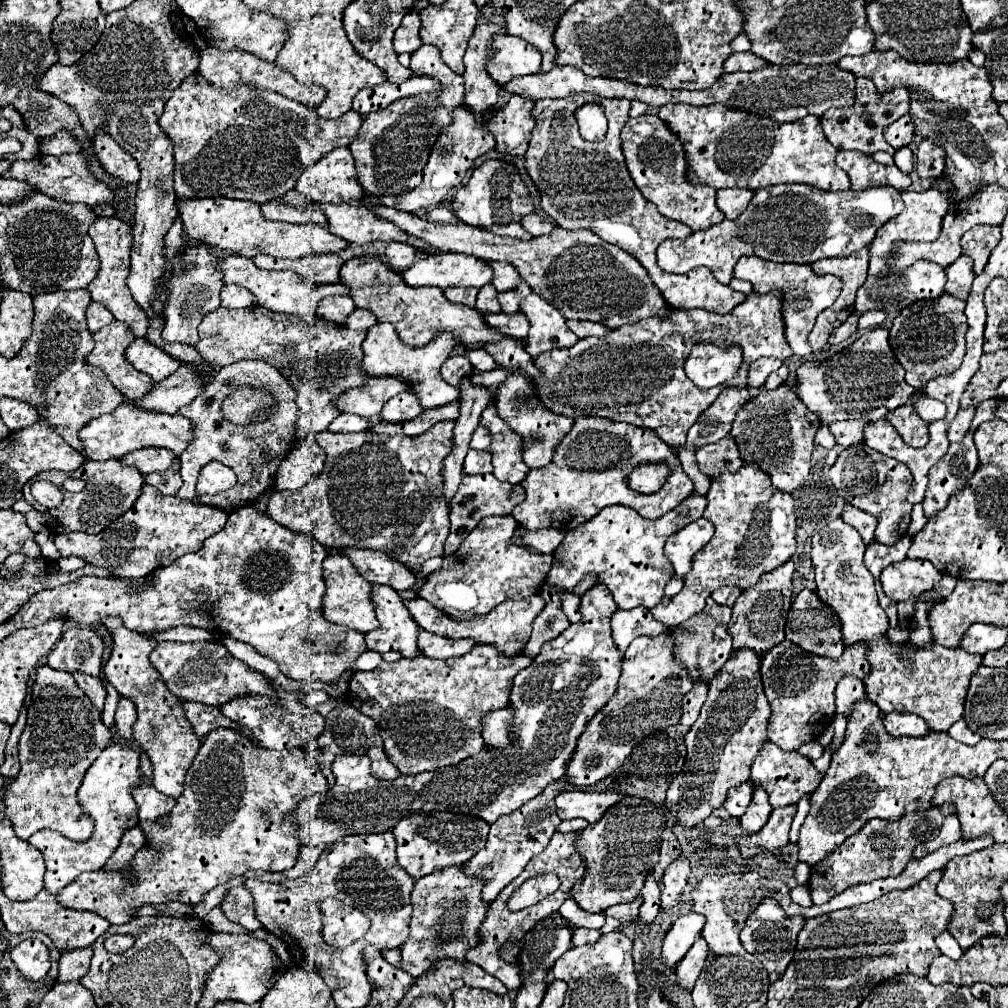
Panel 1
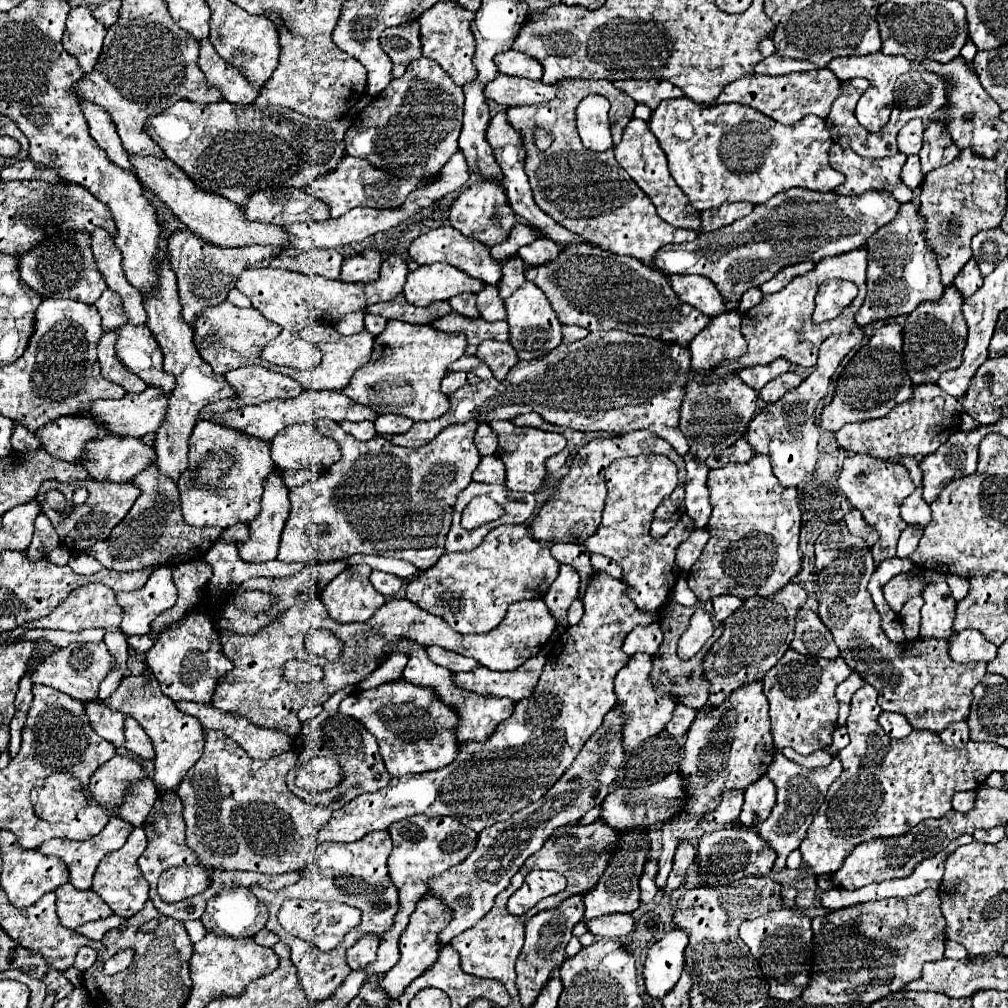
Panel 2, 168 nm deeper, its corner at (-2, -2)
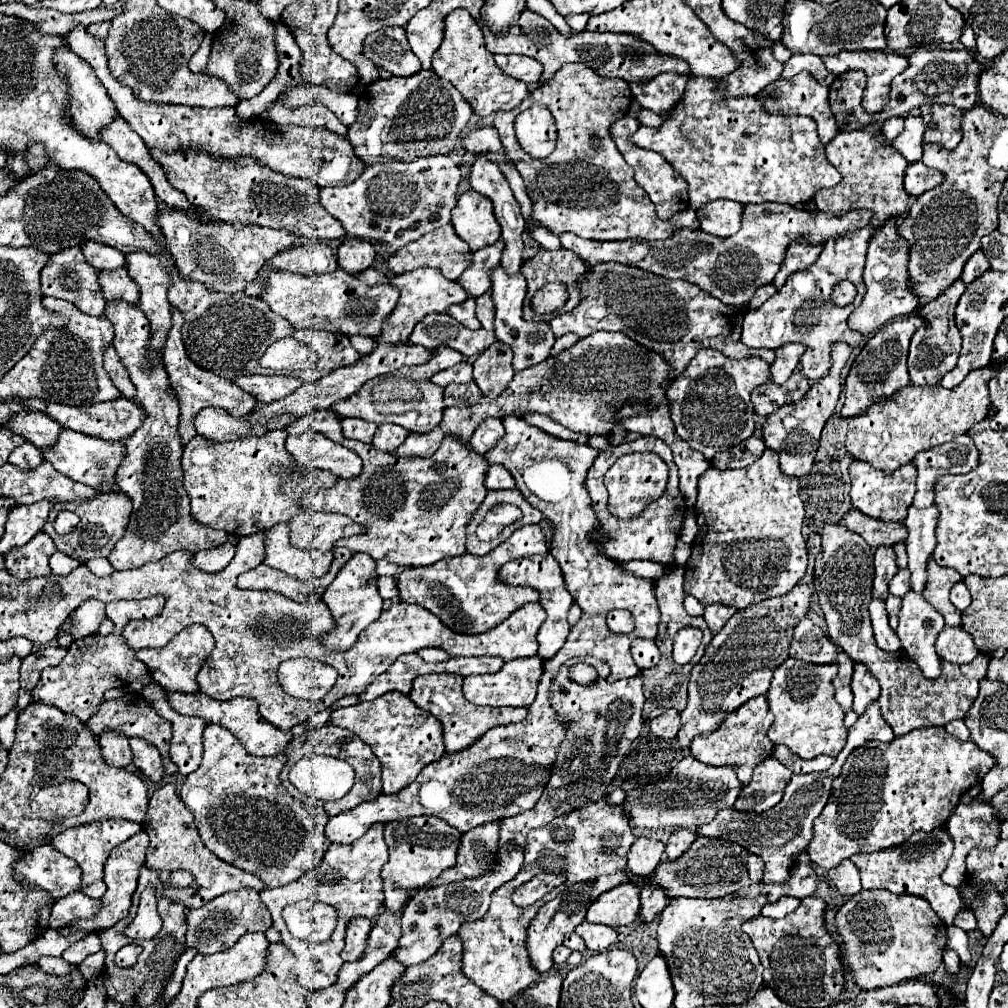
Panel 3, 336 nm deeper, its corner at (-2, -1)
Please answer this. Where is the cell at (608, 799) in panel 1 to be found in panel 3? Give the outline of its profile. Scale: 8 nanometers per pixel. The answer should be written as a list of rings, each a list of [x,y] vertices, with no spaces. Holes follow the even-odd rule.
[[[687,755],[679,761],[679,765],[657,783],[649,783],[647,787],[639,787],[627,793],[623,803],[625,811],[631,817],[631,825],[643,829],[697,829],[703,823],[713,821],[715,813],[727,807],[733,807],[735,799],[739,797],[743,783],[737,779],[729,765],[713,767],[697,761],[693,755]]]

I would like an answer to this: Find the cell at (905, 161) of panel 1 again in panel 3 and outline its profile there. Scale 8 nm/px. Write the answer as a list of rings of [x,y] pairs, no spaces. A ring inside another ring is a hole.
[[[921,161],[911,163],[907,167],[907,175],[905,175],[905,191],[913,197],[919,197],[921,193],[935,189],[937,185],[941,185],[943,181],[943,173],[937,169],[929,169],[925,167]]]

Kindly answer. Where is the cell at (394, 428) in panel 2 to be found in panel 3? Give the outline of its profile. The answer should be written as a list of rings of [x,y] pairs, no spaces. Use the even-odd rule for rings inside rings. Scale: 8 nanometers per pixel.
[[[381,425],[373,437],[373,447],[377,451],[393,453],[407,439],[407,435],[409,433],[405,433],[405,429],[399,425]]]

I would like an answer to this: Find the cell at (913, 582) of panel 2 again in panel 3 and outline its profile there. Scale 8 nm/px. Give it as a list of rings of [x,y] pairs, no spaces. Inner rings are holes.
[[[889,595],[887,601],[885,601],[885,609],[887,609],[887,615],[889,615],[889,627],[895,629],[897,627],[897,613],[901,609],[901,599],[895,597],[895,595]]]

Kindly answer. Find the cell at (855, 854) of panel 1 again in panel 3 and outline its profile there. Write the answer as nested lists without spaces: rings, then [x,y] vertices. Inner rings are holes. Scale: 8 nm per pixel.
[[[939,827],[933,831],[933,839],[927,837],[927,843],[905,843],[901,847],[877,851],[877,853],[859,853],[853,855],[851,861],[857,865],[863,881],[863,889],[887,889],[895,895],[917,895],[929,901],[933,911],[951,925],[959,909],[963,907],[963,901],[959,897],[959,891],[955,887],[949,887],[941,881],[941,873],[945,871],[945,865],[949,863],[951,851],[953,851],[953,839],[947,833],[945,827]]]

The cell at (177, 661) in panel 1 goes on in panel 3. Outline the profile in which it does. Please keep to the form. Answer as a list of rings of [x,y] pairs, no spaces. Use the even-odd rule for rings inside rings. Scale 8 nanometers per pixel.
[[[191,625],[189,629],[183,629],[169,645],[163,649],[139,649],[137,659],[143,661],[149,667],[151,677],[165,689],[165,691],[179,691],[179,693],[197,693],[197,673],[201,669],[201,663],[205,657],[209,657],[213,649],[213,635],[205,629],[205,625]]]

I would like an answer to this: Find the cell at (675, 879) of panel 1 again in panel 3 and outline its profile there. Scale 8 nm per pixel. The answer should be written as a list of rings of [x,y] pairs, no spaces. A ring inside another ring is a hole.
[[[677,829],[675,833],[671,833],[669,841],[667,841],[667,847],[665,847],[665,853],[667,857],[673,861],[677,859],[693,841],[695,841],[695,833],[691,829]]]

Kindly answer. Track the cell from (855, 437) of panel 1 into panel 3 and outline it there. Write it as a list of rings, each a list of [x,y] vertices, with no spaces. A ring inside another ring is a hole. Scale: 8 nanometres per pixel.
[[[995,365],[977,369],[969,373],[957,389],[945,389],[941,385],[901,387],[893,397],[889,397],[889,401],[879,401],[861,417],[849,419],[849,433],[845,441],[847,451],[857,461],[867,461],[883,473],[893,473],[901,465],[911,463],[919,451],[943,445],[983,421],[991,405],[987,383],[995,371]]]

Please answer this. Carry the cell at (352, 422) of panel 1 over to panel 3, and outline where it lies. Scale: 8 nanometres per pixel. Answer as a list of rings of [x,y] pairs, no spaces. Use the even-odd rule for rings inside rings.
[[[341,419],[341,425],[343,425],[343,437],[357,439],[363,443],[371,443],[371,439],[377,431],[377,425],[367,423],[367,421],[359,421],[359,419]]]

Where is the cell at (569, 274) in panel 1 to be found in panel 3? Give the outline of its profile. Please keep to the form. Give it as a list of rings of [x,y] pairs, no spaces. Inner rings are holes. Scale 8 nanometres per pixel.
[[[599,263],[589,267],[579,289],[583,301],[571,313],[551,321],[555,337],[575,333],[577,339],[581,339],[597,331],[623,331],[645,349],[665,357],[669,365],[667,379],[675,379],[685,371],[693,355],[705,347],[717,349],[729,359],[761,357],[767,365],[773,365],[775,361],[773,349],[751,349],[741,343],[741,321],[749,307],[733,309],[691,283],[671,281],[621,263]]]

